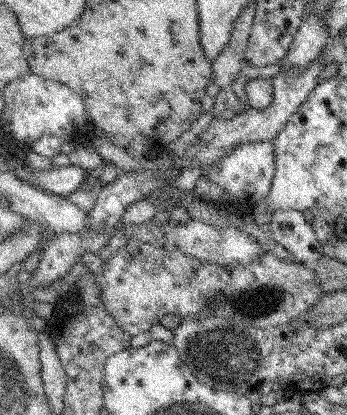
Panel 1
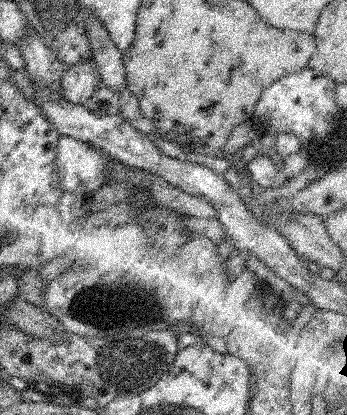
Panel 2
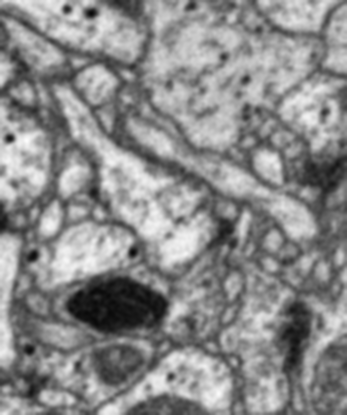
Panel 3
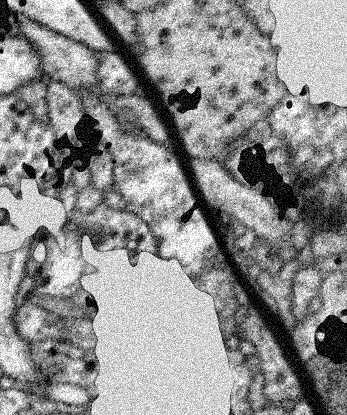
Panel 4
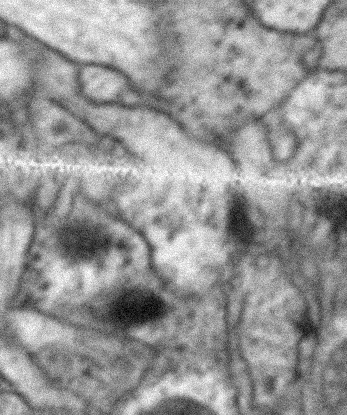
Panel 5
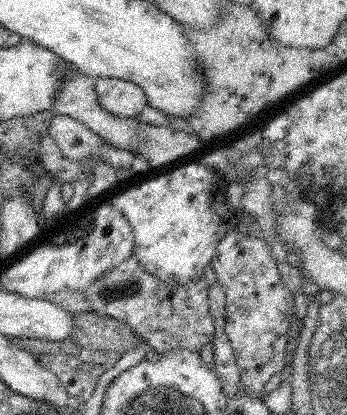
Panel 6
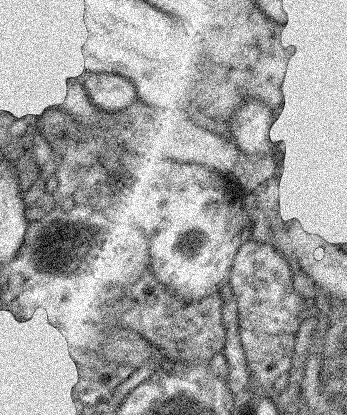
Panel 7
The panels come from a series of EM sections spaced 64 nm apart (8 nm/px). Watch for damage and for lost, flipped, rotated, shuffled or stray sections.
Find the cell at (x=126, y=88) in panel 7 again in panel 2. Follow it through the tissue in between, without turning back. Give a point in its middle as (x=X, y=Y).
(x=81, y=82)

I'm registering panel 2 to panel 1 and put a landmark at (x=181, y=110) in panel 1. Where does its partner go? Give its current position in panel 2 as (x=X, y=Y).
(x=156, y=107)

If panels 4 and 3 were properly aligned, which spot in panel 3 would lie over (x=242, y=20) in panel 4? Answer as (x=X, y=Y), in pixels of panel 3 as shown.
(x=252, y=14)

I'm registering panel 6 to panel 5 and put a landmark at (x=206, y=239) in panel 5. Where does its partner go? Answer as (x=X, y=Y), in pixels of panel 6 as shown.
(x=188, y=220)

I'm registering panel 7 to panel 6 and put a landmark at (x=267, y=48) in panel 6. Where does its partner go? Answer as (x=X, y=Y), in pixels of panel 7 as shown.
(x=256, y=21)

